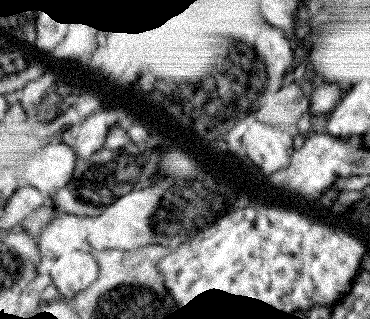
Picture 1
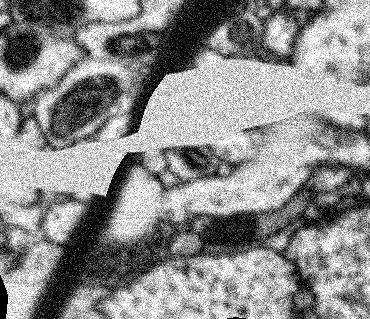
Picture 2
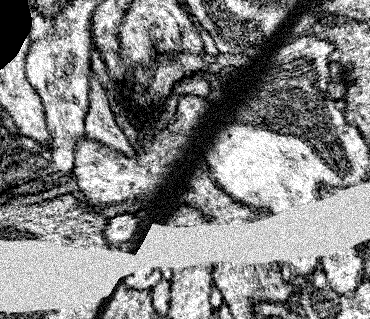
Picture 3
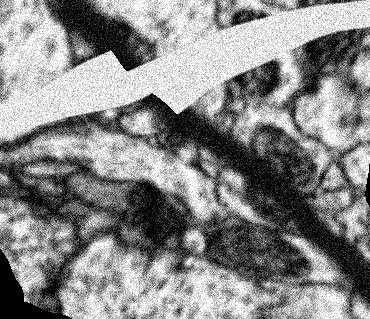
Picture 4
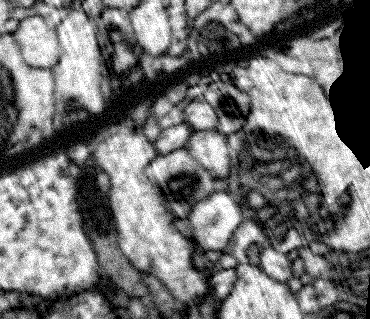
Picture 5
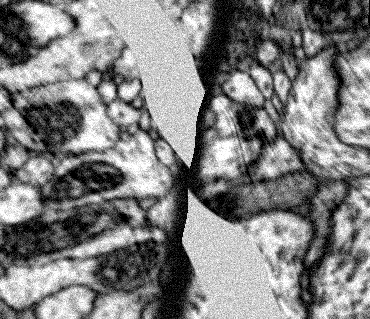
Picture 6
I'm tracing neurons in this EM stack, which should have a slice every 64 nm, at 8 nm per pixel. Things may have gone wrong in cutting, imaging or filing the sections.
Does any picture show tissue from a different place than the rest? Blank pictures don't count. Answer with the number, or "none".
3

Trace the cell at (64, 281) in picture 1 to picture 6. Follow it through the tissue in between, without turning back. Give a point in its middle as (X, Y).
(63, 309)

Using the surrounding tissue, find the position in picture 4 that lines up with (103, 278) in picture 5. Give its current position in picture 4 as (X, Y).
(92, 214)

